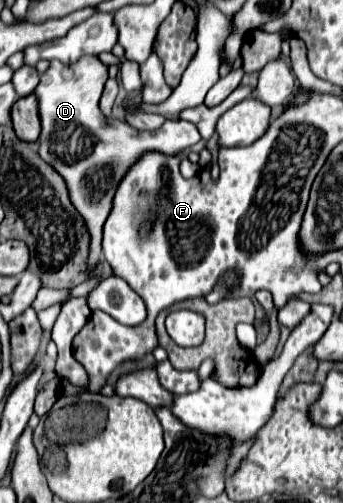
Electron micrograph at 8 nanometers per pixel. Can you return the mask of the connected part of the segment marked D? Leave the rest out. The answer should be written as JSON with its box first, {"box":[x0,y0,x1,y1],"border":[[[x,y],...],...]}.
{"box":[35,55,201,269],"border":[[[83,55],[75,63],[51,61],[51,67],[41,75],[41,83],[35,89],[43,125],[39,155],[51,163],[63,179],[67,179],[71,201],[87,219],[87,227],[91,231],[91,269],[101,259],[101,229],[109,215],[111,197],[115,195],[123,171],[127,171],[127,167],[143,151],[163,151],[173,155],[201,139],[197,127],[189,121],[165,121],[159,131],[143,133],[135,131],[131,125],[105,119],[99,111],[99,97],[107,79],[107,65],[103,65],[95,55]]]}

